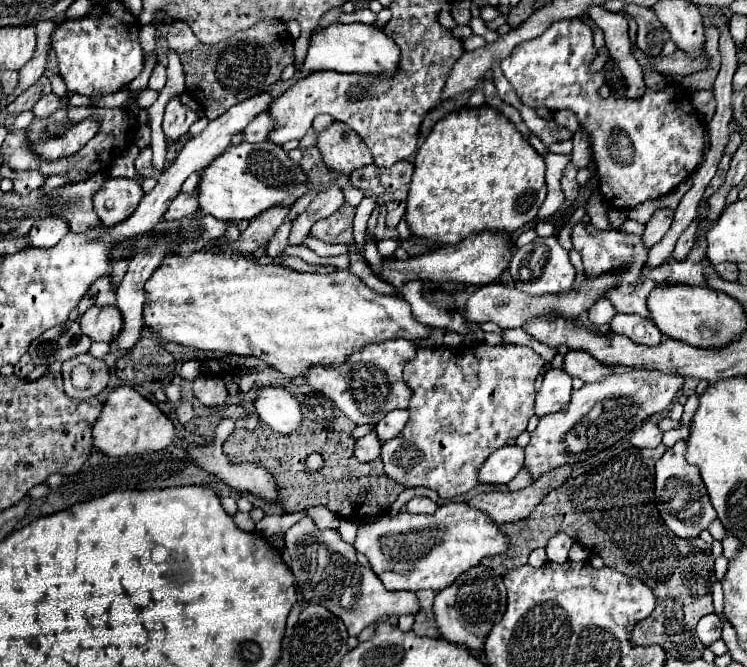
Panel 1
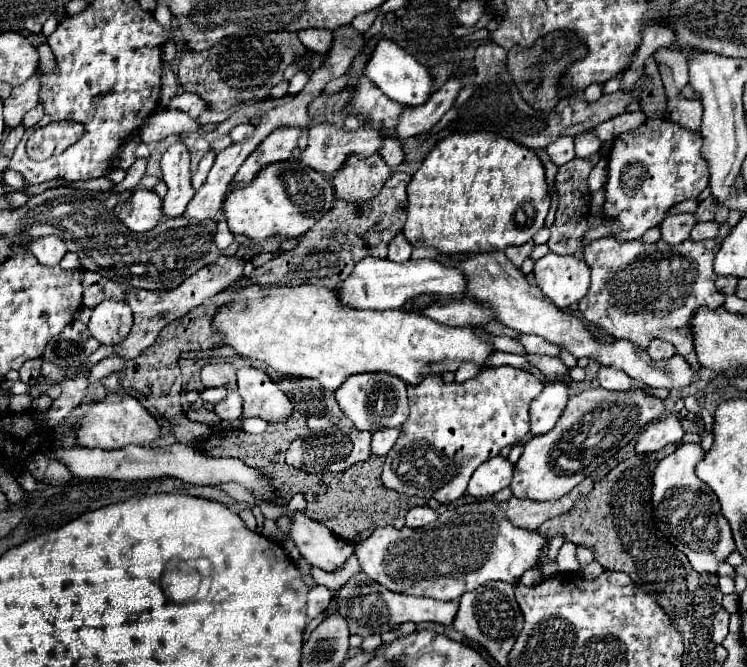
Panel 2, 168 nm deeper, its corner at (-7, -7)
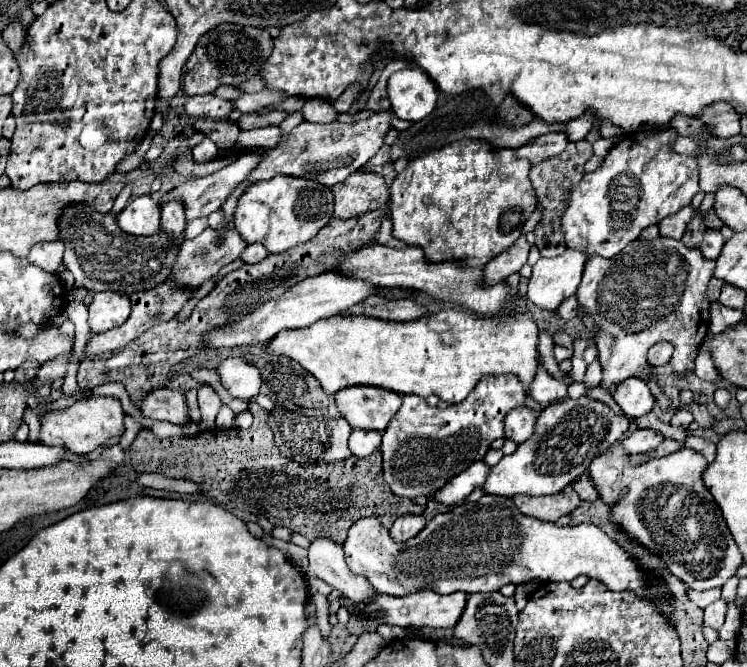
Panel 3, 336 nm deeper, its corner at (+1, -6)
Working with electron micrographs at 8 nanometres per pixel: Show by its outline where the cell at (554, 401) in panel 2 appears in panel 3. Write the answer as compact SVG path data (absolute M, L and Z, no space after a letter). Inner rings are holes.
M515 407L505 417L505 439L513 439L515 443L523 443L531 437L537 423L537 411L529 407Z

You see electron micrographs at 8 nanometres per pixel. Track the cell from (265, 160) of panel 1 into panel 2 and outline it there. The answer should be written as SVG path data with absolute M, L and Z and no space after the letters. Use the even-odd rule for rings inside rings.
M285 160L263 168L263 172L259 172L251 184L235 188L231 194L227 194L223 212L233 234L247 236L255 242L265 238L297 240L333 208L333 202L333 184L323 174L299 164L297 160Z

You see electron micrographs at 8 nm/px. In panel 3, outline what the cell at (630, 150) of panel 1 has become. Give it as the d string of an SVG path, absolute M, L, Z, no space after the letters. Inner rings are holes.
M667 127L643 141L627 135L615 143L599 169L585 173L583 181L569 195L569 207L563 215L567 247L609 259L629 241L635 241L645 227L687 207L699 191L699 165L694 157L673 151L675 139L677 131Z

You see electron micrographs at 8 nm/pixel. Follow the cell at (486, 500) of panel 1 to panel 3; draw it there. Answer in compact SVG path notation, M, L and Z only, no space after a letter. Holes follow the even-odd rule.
M567 485L561 493L547 495L547 497L515 495L513 503L523 515L529 515L541 521L557 521L559 517L571 513L579 505L579 495L575 495L575 489Z

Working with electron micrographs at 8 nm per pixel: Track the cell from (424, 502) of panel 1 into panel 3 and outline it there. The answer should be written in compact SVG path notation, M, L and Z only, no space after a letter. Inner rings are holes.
M407 513L407 515L397 517L395 523L393 523L393 527L389 531L391 531L391 537L395 541L407 541L413 535L417 535L425 527L425 523L427 523L427 519L423 515L411 515L411 513Z

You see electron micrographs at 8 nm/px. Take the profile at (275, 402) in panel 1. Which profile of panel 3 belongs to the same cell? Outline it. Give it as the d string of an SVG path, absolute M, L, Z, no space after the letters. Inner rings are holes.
M225 359L217 369L221 375L221 383L233 397L249 401L251 397L259 395L263 379L255 365L249 365L241 359Z

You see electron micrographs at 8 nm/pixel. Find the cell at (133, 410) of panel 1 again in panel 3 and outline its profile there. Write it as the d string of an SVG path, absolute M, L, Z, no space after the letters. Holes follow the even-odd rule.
M93 397L93 399L83 399L77 401L75 405L67 409L55 409L47 413L41 419L41 437L39 441L45 445L63 445L71 453L81 453L87 455L99 445L107 443L109 439L119 439L125 431L123 425L125 413L121 407L121 401L115 397Z

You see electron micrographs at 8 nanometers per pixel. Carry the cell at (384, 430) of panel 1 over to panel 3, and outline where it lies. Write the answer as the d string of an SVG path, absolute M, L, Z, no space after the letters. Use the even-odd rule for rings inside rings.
M353 429L349 437L349 449L355 457L367 457L381 447L381 433L371 429Z

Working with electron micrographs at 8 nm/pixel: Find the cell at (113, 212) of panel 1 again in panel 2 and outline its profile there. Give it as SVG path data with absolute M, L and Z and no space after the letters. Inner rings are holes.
M137 190L123 204L115 206L115 216L133 232L149 232L161 220L161 198L151 190Z

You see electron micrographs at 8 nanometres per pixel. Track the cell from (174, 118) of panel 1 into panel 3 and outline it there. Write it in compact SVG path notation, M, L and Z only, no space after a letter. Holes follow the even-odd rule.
M173 199L173 201L167 201L161 205L161 227L169 233L169 237L173 241L183 235L185 225L187 225L187 219L185 219L185 211L183 211L183 203Z

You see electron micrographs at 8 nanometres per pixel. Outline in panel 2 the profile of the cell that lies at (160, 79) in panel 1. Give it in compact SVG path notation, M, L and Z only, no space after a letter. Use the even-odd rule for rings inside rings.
M183 92L183 94L177 94L177 96L171 100L171 106L169 106L169 108L187 112L193 120L197 120L205 110L209 110L209 104L207 104L201 96L193 94L193 92Z

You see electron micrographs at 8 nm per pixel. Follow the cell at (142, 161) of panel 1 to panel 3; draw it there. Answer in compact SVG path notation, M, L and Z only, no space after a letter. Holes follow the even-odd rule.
M71 203L61 211L59 217L59 239L65 243L65 259L67 269L73 273L75 283L89 287L91 291L119 291L119 293L137 293L151 287L157 287L167 281L167 275L171 275L171 263L175 263L181 243L185 241L185 235L177 241L171 241L171 237L161 229L151 237L133 237L119 229L115 215L109 211L107 215L91 209L89 203Z

